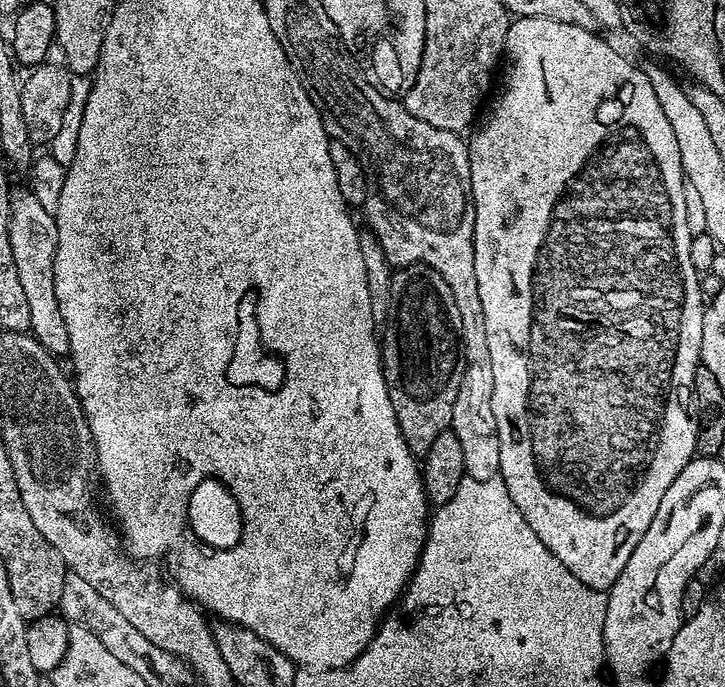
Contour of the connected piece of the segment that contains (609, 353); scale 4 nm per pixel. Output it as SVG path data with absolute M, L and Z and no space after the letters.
M521 16L513 19L508 26L504 50L506 64L508 60L508 77L504 80L504 93L496 100L488 121L475 129L476 137L468 144L468 157L470 158L470 186L472 187L472 201L474 202L474 268L475 277L478 278L478 294L482 302L482 314L486 322L487 341L490 342L490 362L494 362L494 398L492 409L498 426L498 442L500 443L500 479L506 482L506 490L510 490L510 498L514 498L514 506L522 510L522 518L530 522L530 530L542 538L542 546L574 574L586 586L610 590L614 582L622 574L626 562L630 562L630 554L634 554L634 546L642 542L646 530L650 530L650 522L654 522L654 516L658 514L658 506L670 490L670 484L674 482L685 466L697 455L696 451L696 425L697 417L690 409L694 404L692 387L696 377L697 368L701 367L700 351L702 350L702 326L704 325L704 310L706 299L699 290L700 277L690 262L690 246L693 236L690 234L690 226L686 226L686 205L684 205L682 186L686 182L682 158L678 154L678 138L674 138L674 126L666 119L666 110L662 110L658 102L658 94L654 94L654 86L650 86L648 72L645 69L635 68L620 52L615 52L606 41L596 35L589 28L578 28L564 22L550 22L550 18L526 18Z

